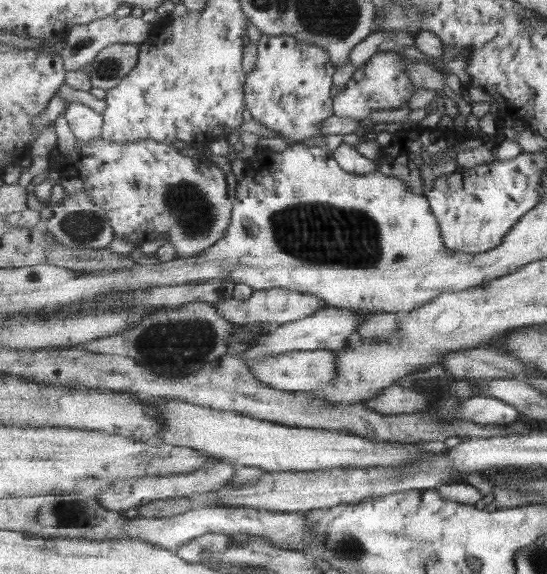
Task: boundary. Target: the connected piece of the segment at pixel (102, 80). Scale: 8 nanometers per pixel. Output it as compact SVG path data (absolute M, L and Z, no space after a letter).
M113 44L104 48L89 73L93 87L104 91L115 88L139 62L139 44Z

